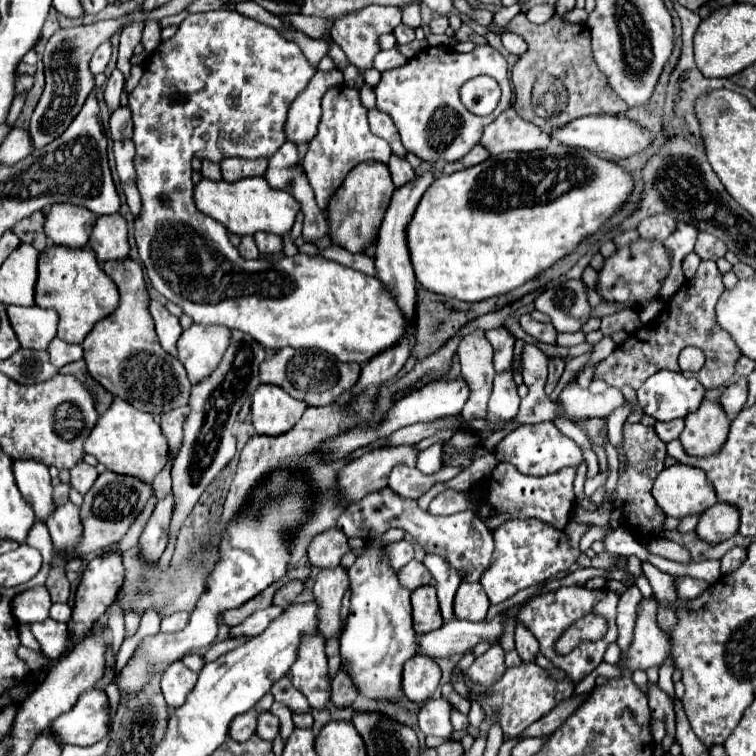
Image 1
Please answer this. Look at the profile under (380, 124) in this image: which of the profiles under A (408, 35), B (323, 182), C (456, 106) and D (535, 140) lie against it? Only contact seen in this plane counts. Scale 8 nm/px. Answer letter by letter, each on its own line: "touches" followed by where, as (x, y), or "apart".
A: apart
B: touches (375, 134)
C: touches (395, 126)
D: apart

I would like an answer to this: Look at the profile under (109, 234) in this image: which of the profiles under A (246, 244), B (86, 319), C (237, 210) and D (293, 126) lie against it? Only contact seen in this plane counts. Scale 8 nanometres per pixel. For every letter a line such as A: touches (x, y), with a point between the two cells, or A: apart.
A: apart
B: touches (95, 254)
C: apart
D: apart

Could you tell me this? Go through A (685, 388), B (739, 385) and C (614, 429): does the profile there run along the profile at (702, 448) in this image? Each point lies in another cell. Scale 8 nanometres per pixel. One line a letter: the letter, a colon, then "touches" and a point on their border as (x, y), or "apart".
A: touches (696, 410)
B: touches (724, 410)
C: apart

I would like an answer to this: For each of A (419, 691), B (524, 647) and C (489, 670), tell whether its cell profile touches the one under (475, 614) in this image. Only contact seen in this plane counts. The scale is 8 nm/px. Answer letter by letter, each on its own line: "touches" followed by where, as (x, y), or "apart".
A: apart
B: apart
C: apart

